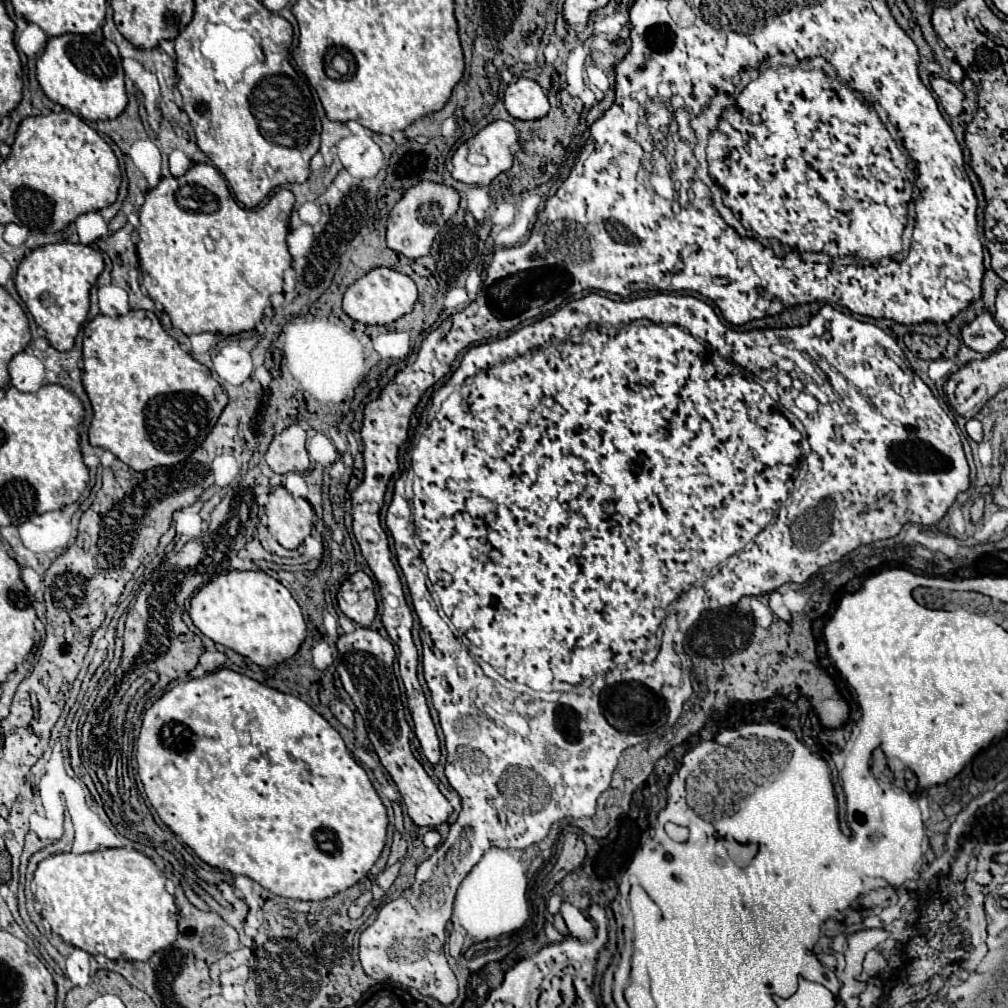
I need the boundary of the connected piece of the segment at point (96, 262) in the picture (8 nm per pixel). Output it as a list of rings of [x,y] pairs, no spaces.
[[[58,242],[34,248],[16,270],[16,290],[56,350],[70,350],[90,310],[90,288],[104,268],[102,254],[84,244]]]

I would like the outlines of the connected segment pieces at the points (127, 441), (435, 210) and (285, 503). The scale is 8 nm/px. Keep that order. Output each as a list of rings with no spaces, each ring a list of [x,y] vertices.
[[[130,310],[130,314],[114,318],[100,314],[84,326],[82,384],[94,410],[88,432],[90,444],[110,450],[118,460],[138,472],[184,462],[210,434],[228,402],[226,392],[210,376],[210,370],[184,352],[162,330],[154,312],[148,310]]]
[[[422,180],[422,182],[414,184],[412,188],[408,188],[404,192],[404,196],[396,202],[396,206],[392,208],[392,212],[388,216],[388,222],[386,222],[388,248],[406,258],[426,256],[430,252],[432,240],[438,234],[438,230],[442,228],[442,224],[458,210],[458,202],[460,202],[460,196],[452,186],[436,184],[430,180]]]
[[[278,486],[270,492],[266,516],[268,532],[284,548],[298,548],[312,532],[312,506],[304,498],[294,498],[284,486]]]

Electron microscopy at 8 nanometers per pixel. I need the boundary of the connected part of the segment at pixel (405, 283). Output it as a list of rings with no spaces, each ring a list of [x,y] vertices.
[[[378,266],[378,268],[370,270],[366,276],[362,276],[360,280],[356,280],[346,290],[342,310],[356,322],[390,324],[396,318],[410,312],[412,306],[416,304],[416,298],[418,298],[416,284],[414,284],[414,280],[410,276],[406,276],[402,272],[396,272],[392,268],[386,268],[386,266]]]

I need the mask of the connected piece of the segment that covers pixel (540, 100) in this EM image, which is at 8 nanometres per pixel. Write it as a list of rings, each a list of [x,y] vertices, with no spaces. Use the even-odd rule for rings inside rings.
[[[518,78],[506,88],[504,106],[514,118],[520,118],[520,120],[542,118],[550,110],[546,92],[536,80],[530,80],[530,78]]]

